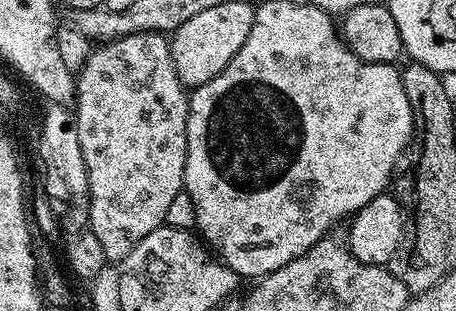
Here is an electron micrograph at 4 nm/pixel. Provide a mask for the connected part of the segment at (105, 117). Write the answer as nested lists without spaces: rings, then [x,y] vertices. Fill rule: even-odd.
[[[145,31],[144,33],[132,33],[119,39],[111,39],[95,46],[87,57],[86,64],[76,75],[76,102],[73,104],[74,124],[76,133],[80,133],[80,153],[84,153],[84,165],[88,169],[88,193],[90,194],[90,226],[88,230],[100,240],[100,245],[104,249],[104,257],[107,264],[118,263],[148,233],[152,233],[156,228],[165,224],[165,213],[171,207],[171,202],[176,195],[184,188],[184,165],[186,164],[186,154],[188,153],[188,109],[190,108],[190,96],[188,88],[180,81],[176,73],[176,65],[172,61],[170,52],[170,39],[165,34],[157,31]]]

